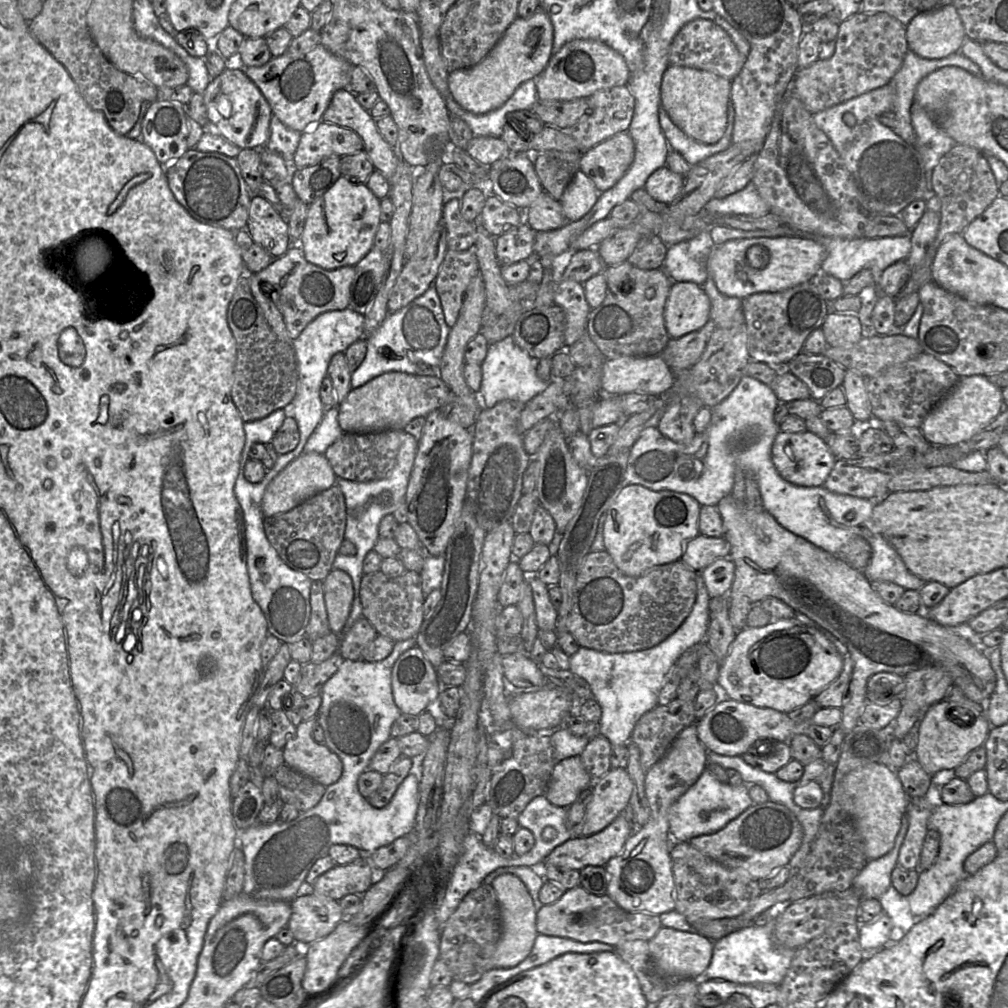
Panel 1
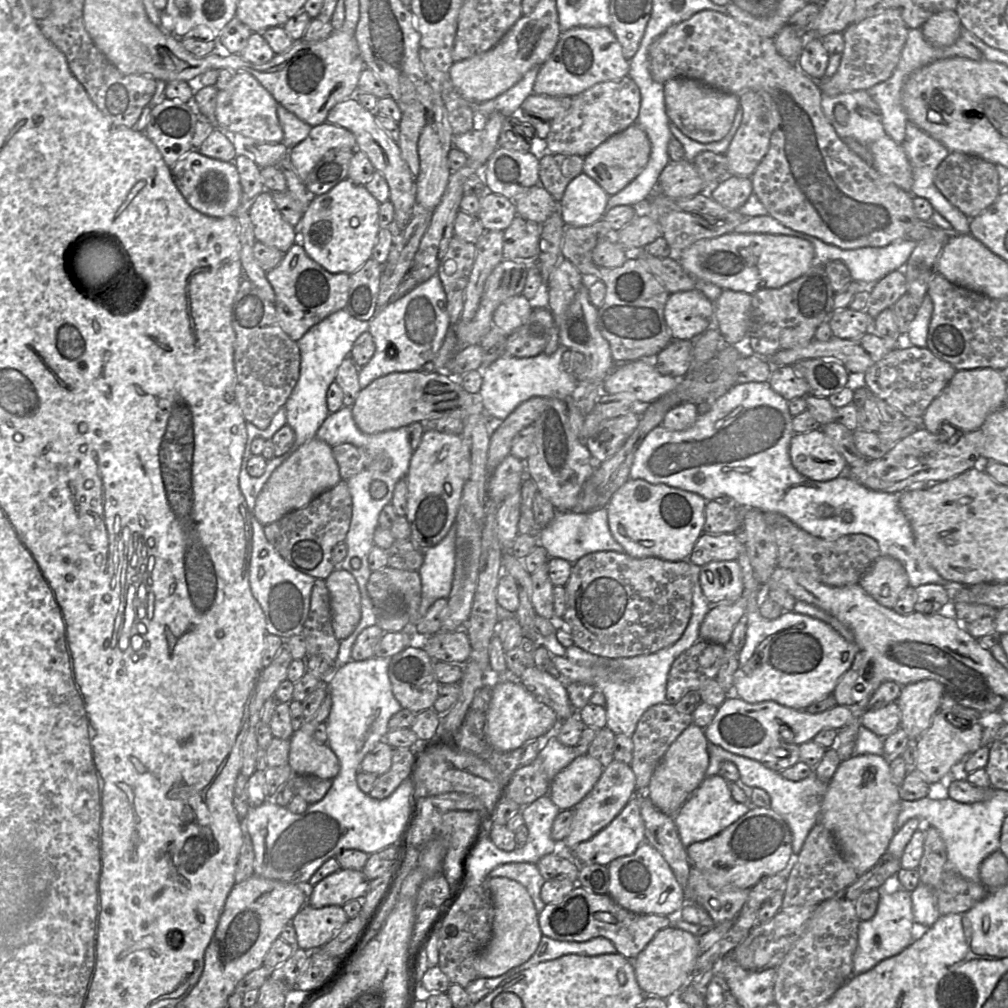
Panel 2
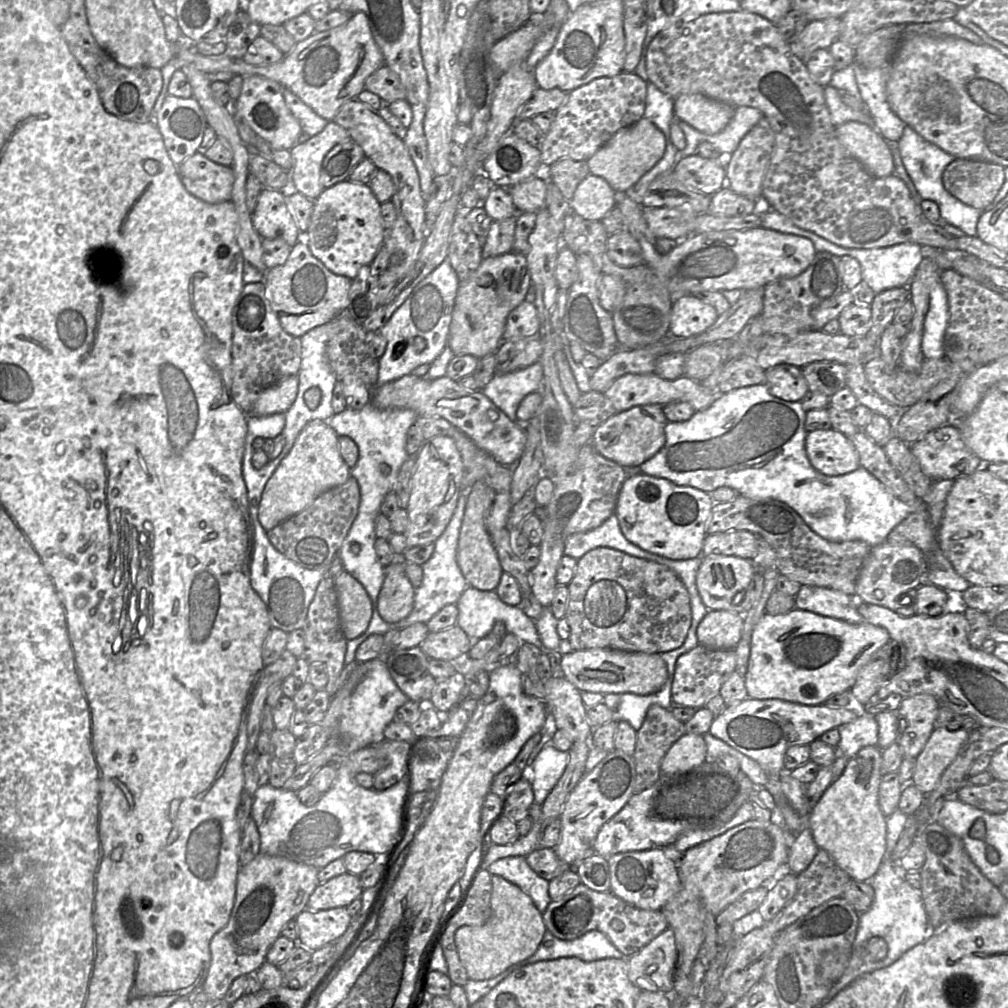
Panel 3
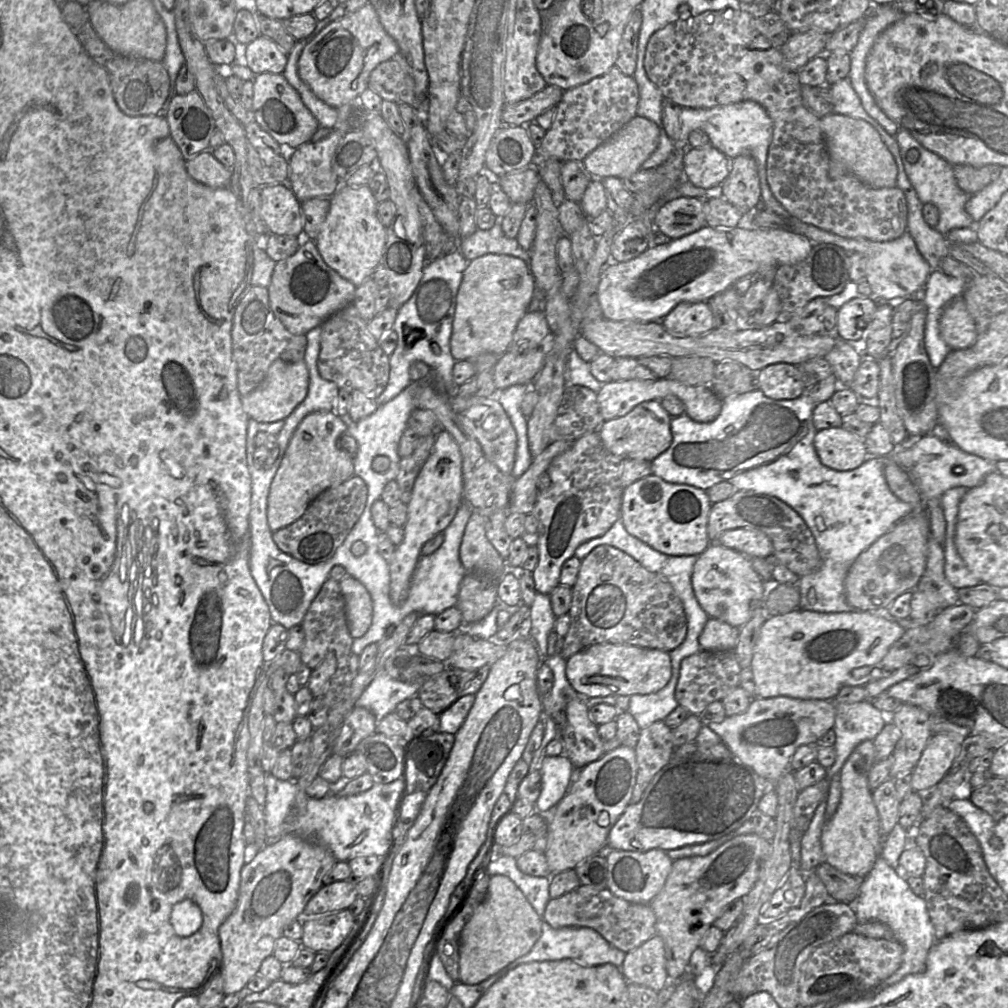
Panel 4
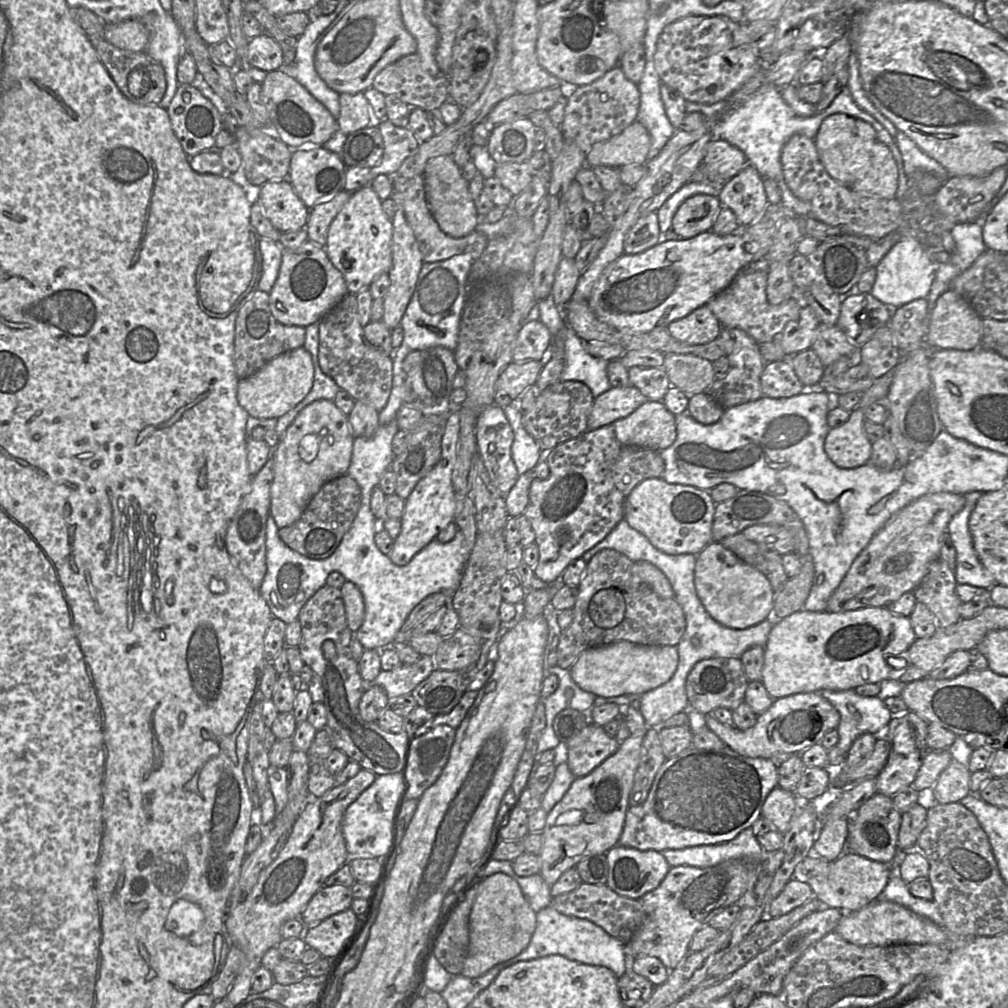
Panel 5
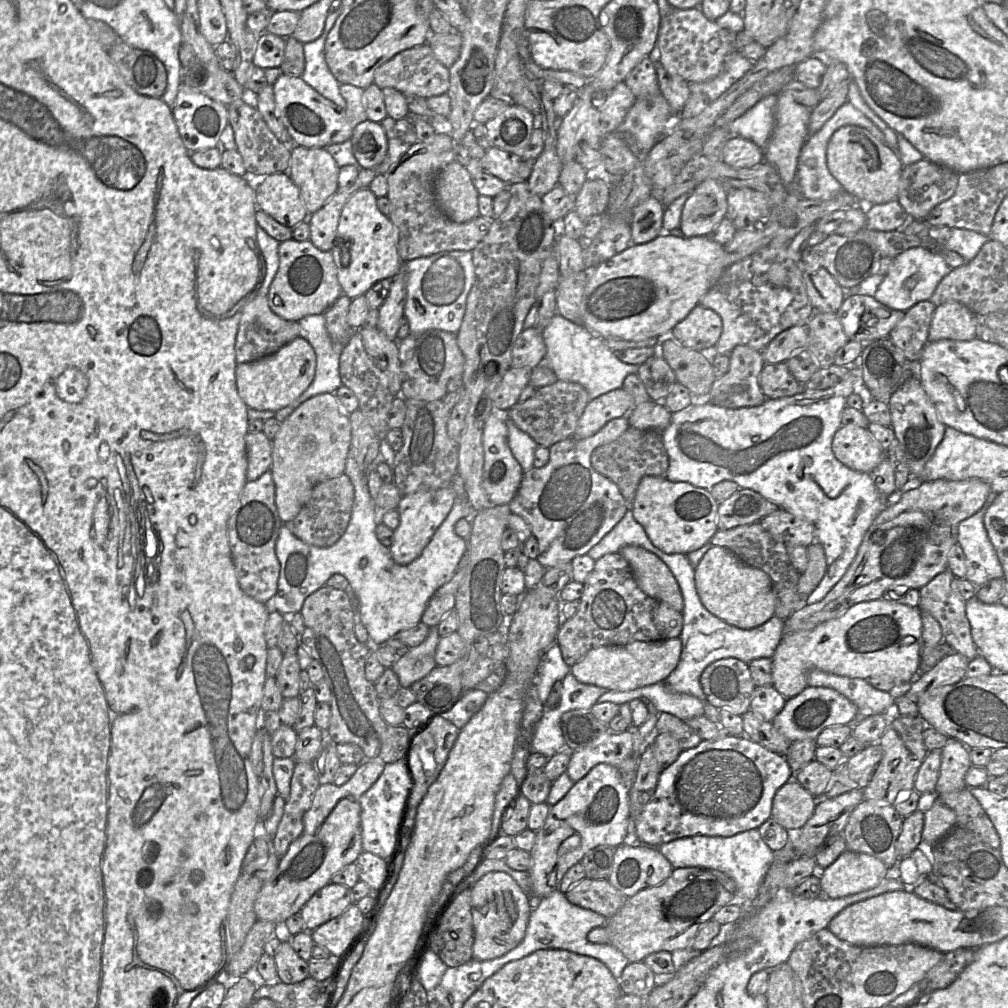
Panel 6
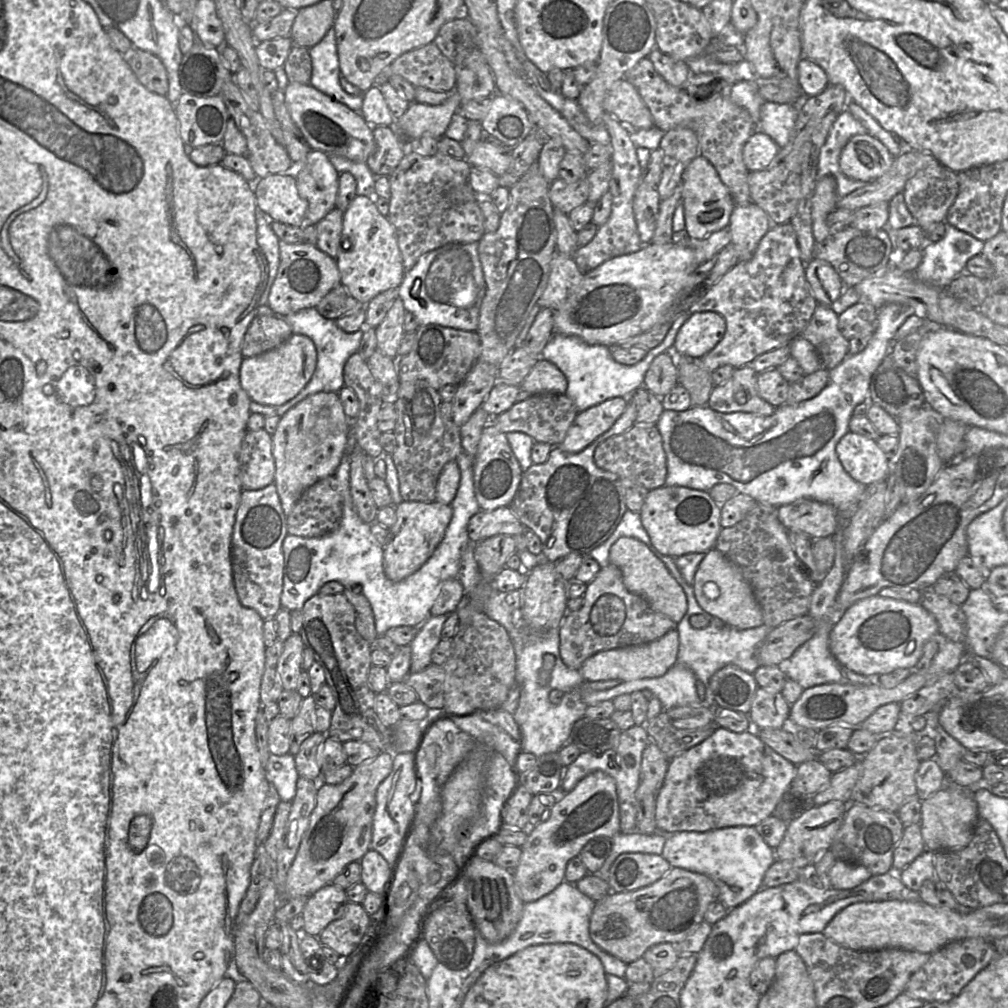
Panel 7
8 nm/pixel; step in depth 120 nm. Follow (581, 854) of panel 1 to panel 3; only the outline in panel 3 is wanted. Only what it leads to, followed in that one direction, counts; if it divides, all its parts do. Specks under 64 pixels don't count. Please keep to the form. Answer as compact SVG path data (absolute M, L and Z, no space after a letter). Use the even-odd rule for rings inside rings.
M707 761L684 773L661 775L651 787L641 793L634 793L626 805L601 827L593 844L593 853L609 858L618 853L662 848L674 844L687 831L721 826L752 798L754 790L755 785L741 769L732 773Z

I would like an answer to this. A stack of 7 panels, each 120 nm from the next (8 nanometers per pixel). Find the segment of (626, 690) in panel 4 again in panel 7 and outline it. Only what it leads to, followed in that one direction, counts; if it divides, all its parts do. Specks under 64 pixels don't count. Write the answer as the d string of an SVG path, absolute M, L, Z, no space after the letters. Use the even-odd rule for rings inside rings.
M675 628L663 637L648 644L599 652L582 664L579 673L585 682L615 679L630 682L657 678L665 675L670 668L677 664L678 651L679 634Z

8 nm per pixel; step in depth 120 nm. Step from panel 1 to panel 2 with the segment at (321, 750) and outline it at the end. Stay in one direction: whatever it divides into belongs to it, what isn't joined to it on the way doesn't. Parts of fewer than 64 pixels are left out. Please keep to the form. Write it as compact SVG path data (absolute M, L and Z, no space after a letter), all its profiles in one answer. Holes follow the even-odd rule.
M327 694L312 718L307 718L290 740L288 765L297 775L313 775L333 780L340 771L340 763L327 744L318 743L313 736L318 724L326 722L332 707L332 698Z

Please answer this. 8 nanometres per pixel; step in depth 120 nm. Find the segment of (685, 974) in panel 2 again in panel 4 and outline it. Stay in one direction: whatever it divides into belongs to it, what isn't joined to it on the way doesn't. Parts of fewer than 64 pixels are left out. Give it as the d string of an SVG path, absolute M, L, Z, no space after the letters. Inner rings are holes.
M654 935L636 949L627 952L621 971L627 982L661 991L669 981L662 938Z

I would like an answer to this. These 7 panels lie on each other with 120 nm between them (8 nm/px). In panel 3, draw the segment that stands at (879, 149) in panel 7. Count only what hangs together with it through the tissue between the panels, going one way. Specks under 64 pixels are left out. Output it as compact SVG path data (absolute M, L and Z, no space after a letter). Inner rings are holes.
M849 121L836 127L835 131L843 147L871 175L882 178L894 173L893 155L889 145L873 128Z

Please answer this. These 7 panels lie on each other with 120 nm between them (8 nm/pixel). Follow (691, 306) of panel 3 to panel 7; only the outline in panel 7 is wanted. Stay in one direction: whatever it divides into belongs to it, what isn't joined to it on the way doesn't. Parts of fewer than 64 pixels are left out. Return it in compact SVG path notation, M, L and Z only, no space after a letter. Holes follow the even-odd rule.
M692 313L677 333L673 345L674 353L701 358L720 342L725 331L725 319L719 313Z

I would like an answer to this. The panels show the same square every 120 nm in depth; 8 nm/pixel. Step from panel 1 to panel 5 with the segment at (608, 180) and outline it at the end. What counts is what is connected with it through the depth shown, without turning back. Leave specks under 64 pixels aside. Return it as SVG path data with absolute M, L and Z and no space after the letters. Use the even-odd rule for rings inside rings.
M634 121L620 134L595 143L586 154L586 165L620 168L626 165L644 165L651 146L648 130Z

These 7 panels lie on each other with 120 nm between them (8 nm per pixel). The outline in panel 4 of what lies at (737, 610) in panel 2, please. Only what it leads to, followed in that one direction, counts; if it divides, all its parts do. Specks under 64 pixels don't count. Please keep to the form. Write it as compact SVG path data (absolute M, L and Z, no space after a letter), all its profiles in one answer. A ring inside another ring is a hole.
M710 618L700 637L699 645L705 651L732 651L736 647L740 628Z

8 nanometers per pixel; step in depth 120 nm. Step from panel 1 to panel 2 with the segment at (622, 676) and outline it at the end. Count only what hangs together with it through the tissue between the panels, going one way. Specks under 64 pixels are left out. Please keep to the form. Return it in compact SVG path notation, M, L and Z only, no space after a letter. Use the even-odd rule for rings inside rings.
M691 562L689 565L692 580L692 614L683 635L673 645L650 654L621 657L613 660L589 653L575 644L566 648L566 657L574 663L590 667L595 664L605 664L608 662L611 667L622 672L622 675L615 677L616 680L598 680L597 683L593 685L596 690L600 690L605 696L605 709L607 714L606 727L612 730L615 735L624 734L632 737L637 723L644 712L653 705L666 702L668 674L674 660L700 639L700 625L707 612L710 610L711 604L703 594L700 585L701 567Z

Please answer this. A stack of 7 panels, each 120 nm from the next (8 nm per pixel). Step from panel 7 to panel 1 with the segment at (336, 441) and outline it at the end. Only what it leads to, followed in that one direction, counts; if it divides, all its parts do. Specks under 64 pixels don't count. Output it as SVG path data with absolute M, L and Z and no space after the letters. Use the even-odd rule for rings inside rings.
M315 452L301 453L290 462L267 486L261 503L264 517L288 512L316 494L336 484L335 475L324 454Z

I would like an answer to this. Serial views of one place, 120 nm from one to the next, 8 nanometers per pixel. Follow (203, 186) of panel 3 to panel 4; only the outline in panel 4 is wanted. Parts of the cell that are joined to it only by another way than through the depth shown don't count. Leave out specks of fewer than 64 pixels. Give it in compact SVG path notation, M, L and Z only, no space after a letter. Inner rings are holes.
M206 150L186 161L186 170L197 182L211 188L230 187L231 169L226 168Z

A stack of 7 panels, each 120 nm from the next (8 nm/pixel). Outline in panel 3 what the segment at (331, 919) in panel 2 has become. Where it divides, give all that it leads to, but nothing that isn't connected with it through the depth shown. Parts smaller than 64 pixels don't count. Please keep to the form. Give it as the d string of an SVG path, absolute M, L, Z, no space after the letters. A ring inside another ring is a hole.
M346 907L318 911L305 909L295 918L298 941L310 951L315 951L342 936L351 918Z

